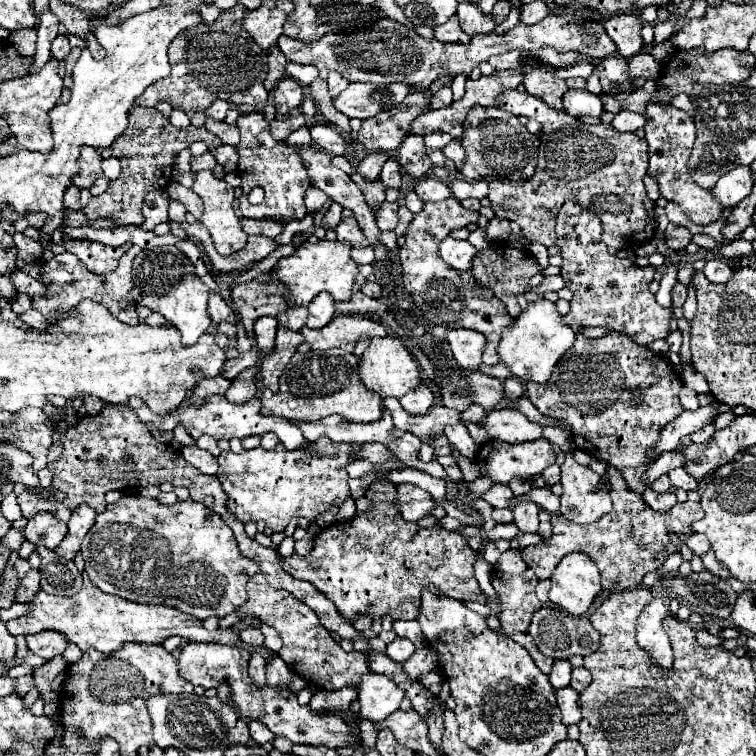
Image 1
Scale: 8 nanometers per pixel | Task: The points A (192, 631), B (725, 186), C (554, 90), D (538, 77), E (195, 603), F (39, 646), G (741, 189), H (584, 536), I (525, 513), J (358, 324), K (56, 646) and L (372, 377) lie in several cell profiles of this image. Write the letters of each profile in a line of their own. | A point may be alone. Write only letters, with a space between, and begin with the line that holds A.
A
B G
C D
E
F K
H
I
J
L

